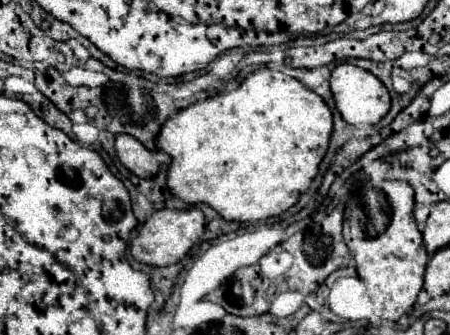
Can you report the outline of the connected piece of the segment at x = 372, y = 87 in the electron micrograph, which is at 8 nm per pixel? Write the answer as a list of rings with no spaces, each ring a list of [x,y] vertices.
[[[338,63],[332,73],[330,73],[330,93],[332,93],[332,99],[340,111],[340,117],[342,121],[350,123],[350,125],[358,125],[358,123],[378,123],[388,107],[390,107],[390,95],[388,95],[388,89],[368,71],[360,69],[358,65],[354,63]]]

